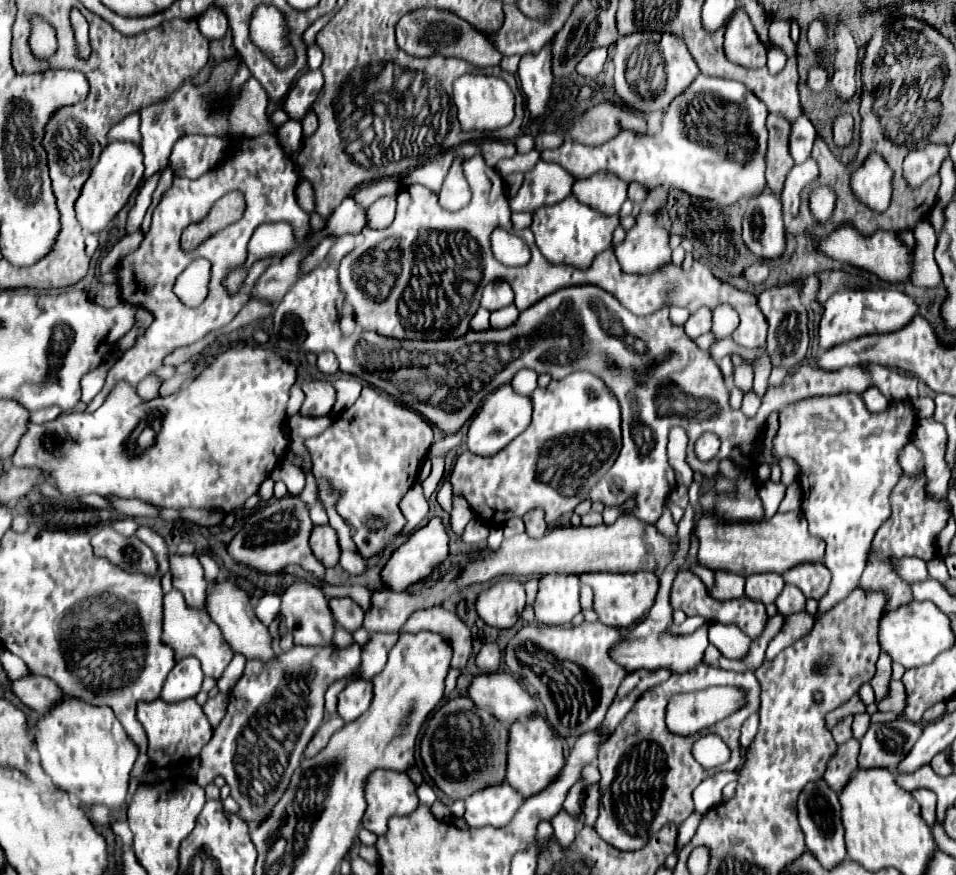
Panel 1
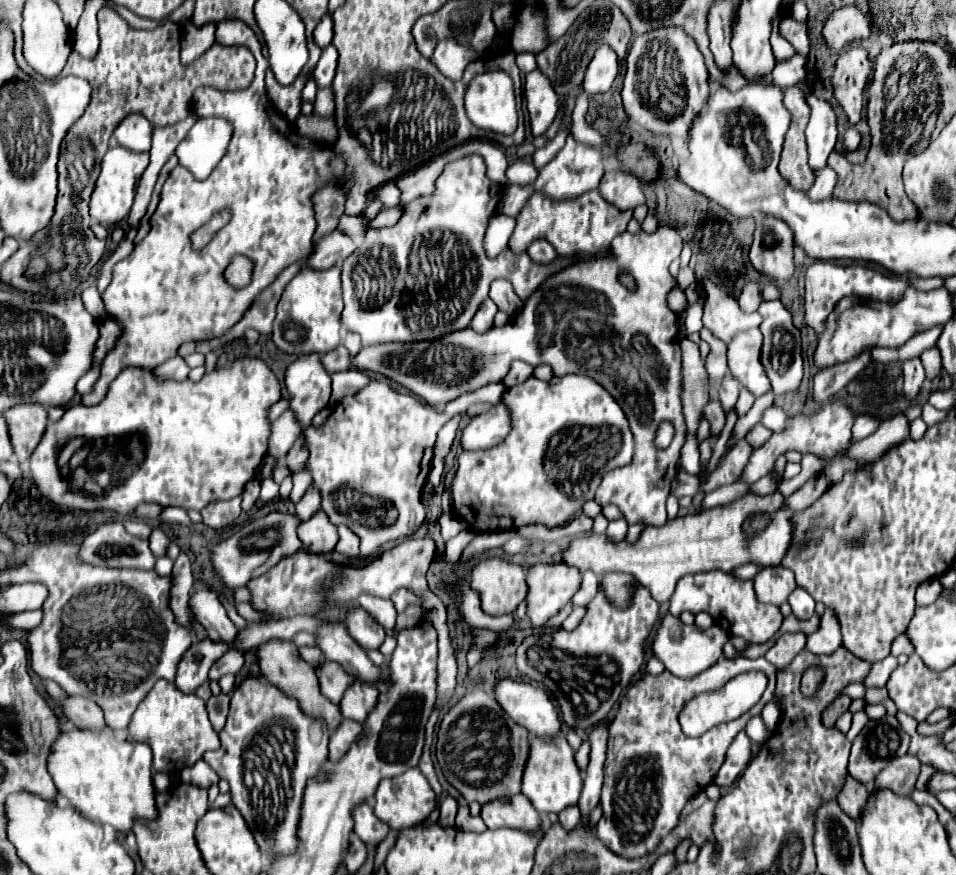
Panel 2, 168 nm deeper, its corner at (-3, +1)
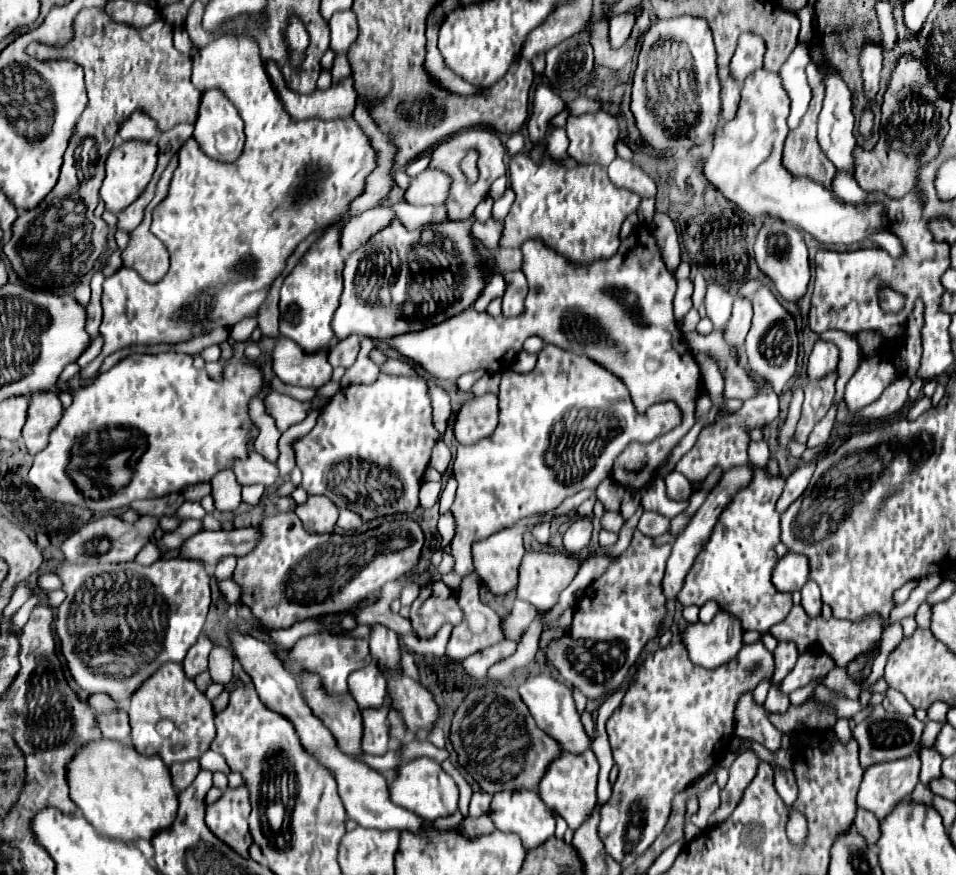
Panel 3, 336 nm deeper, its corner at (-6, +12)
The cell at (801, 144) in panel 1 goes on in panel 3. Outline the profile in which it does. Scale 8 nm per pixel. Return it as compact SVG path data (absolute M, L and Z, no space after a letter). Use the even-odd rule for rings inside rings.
M821 70L823 80L827 84L825 92L825 102L823 110L819 114L819 144L827 158L839 168L839 170L853 170L855 160L853 160L853 150L857 148L857 140L853 134L855 128L855 116L853 116L853 100L851 100L851 90L847 84L841 80L841 76L829 76L825 70Z

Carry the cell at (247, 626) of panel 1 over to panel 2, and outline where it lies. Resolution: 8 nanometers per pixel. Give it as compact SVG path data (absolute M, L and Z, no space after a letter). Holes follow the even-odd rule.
M270 639L262 645L256 647L254 651L254 657L258 661L258 667L260 667L260 673L276 687L280 687L284 693L296 697L300 701L300 707L304 713L312 715L312 717L322 717L328 727L336 729L342 715L340 715L340 707L334 705L334 703L328 703L328 699L322 697L320 693L320 685L318 685L318 677L316 677L316 671L310 663L306 663L300 653L298 653L298 647L292 643L292 641L286 641L286 639Z

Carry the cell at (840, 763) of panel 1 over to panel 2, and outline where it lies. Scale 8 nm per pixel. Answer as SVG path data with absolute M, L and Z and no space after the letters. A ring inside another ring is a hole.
M846 775L844 785L842 785L842 791L838 793L838 803L840 803L840 807L842 807L852 819L858 819L860 809L862 809L862 805L864 805L864 799L868 799L868 789L866 789L866 785L862 785L860 781L856 781L856 779L852 779L850 775Z

